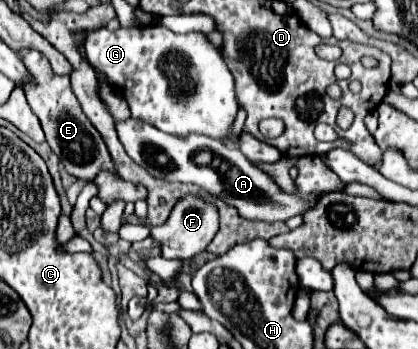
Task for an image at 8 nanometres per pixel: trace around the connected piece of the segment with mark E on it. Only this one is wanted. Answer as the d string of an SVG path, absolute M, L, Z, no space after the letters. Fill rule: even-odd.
M21 50L19 56L21 56L23 64L27 66L27 70L31 72L33 82L35 82L25 88L27 102L43 126L47 144L51 146L51 150L57 156L61 156L65 170L71 176L81 178L81 180L89 180L89 172L113 170L113 174L117 174L117 170L113 166L113 158L109 158L109 150L105 150L105 142L101 142L101 134L97 134L97 130L93 130L93 124L83 114L79 100L71 90L69 76L55 74L49 60L43 54L39 54L37 50ZM75 154L79 156L77 162L75 162Z

